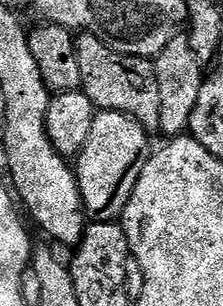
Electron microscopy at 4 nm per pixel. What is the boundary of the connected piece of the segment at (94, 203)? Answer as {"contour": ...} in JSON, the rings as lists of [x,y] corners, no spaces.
{"contour":[[[97,112],[94,127],[90,127],[90,139],[75,158],[74,172],[84,200],[84,211],[96,221],[115,222],[121,216],[142,175],[142,167],[148,162],[149,130],[124,113]]]}

